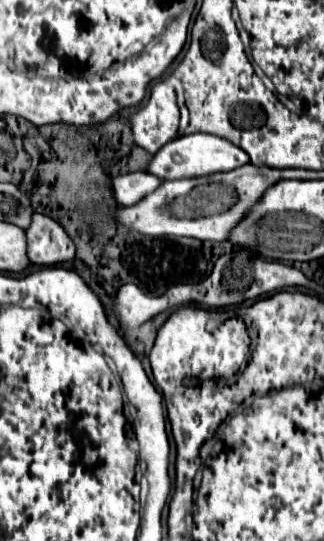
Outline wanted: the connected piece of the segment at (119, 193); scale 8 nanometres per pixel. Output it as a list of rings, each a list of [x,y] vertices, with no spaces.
[[[126,173],[112,177],[112,193],[118,205],[134,205],[148,193],[152,193],[162,181],[150,173]]]

